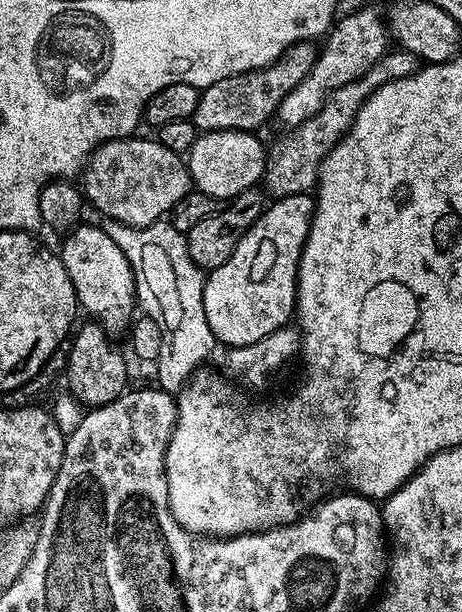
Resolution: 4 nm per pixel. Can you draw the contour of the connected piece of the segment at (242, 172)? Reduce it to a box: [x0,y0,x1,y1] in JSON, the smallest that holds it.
[186,130,266,201]

